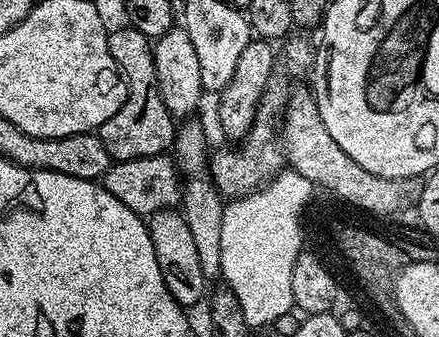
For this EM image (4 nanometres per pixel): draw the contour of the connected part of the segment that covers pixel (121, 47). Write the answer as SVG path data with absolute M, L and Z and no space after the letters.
M113 26L108 33L108 44L110 57L114 57L120 67L120 74L128 84L128 96L122 109L118 109L118 113L114 113L114 117L110 117L110 121L100 127L98 134L102 145L106 145L106 149L116 161L165 154L175 144L177 124L166 109L162 93L158 89L152 56L153 40L145 37L134 26Z

